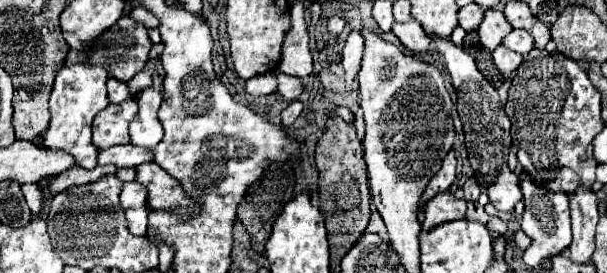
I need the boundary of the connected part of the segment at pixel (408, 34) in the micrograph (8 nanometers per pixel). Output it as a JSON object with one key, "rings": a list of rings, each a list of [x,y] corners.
{"rings":[[[410,18],[408,22],[394,22],[392,32],[412,52],[426,52],[430,46],[430,36],[424,32],[420,22],[416,22],[414,18]]]}

